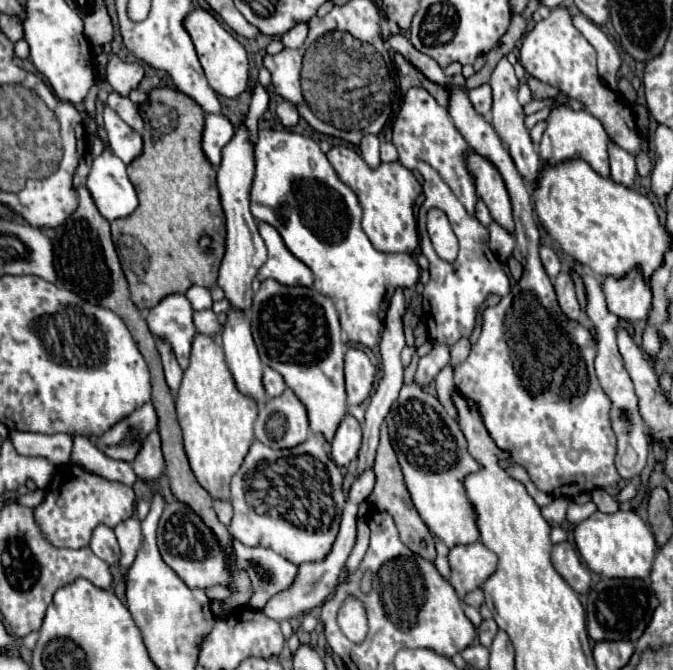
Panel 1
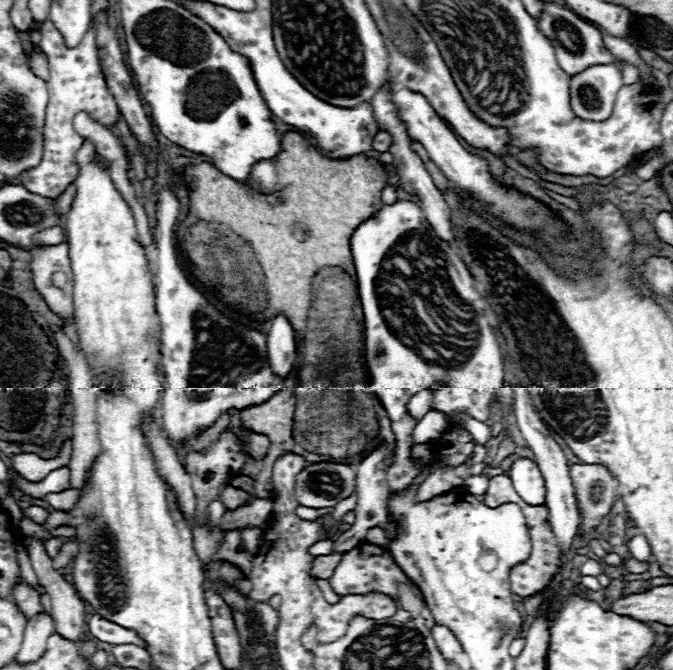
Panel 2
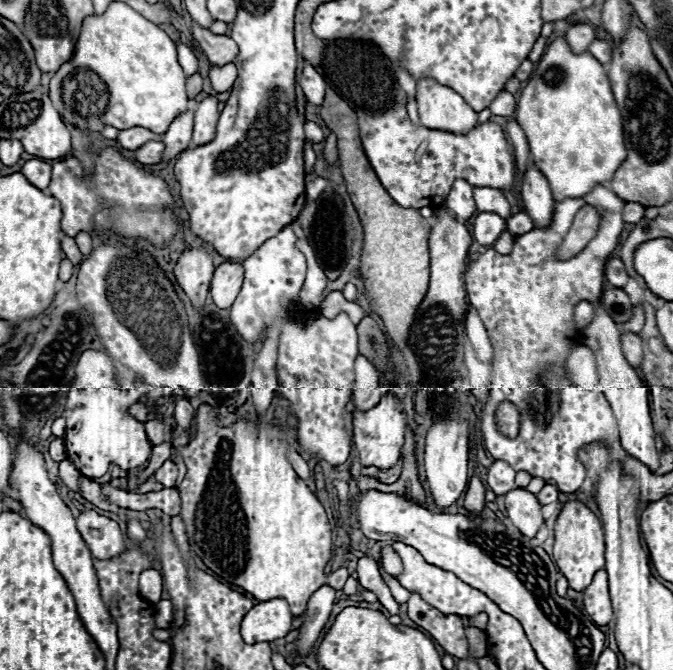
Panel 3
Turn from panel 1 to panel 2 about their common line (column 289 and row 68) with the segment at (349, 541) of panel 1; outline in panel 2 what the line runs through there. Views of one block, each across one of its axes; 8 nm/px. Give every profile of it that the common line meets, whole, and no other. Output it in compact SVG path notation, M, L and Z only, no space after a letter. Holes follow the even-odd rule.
M616 64L586 68L570 80L570 106L574 114L588 122L608 120L622 84L622 74Z

